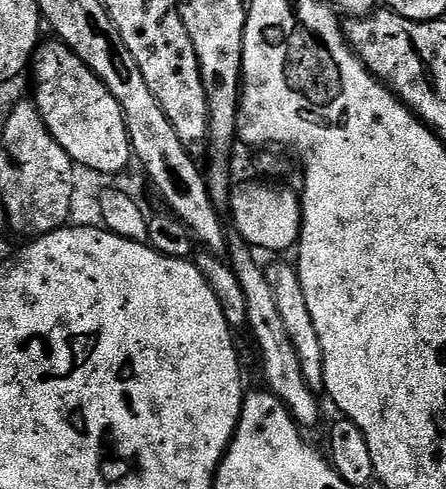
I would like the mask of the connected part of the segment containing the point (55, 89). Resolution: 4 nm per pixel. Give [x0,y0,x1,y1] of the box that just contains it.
[33,41,132,175]

